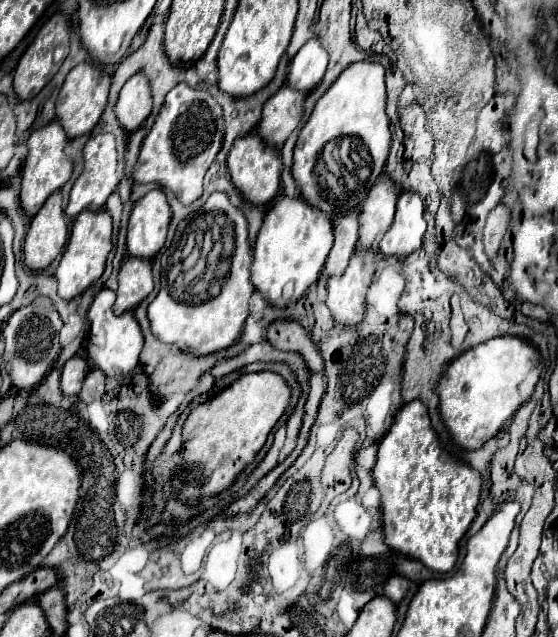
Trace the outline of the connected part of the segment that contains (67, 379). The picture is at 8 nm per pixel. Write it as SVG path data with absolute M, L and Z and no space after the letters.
M74 356L66 362L64 370L62 370L62 378L60 378L60 390L64 396L78 396L82 390L82 382L86 378L88 372L88 362L84 362L82 358Z

